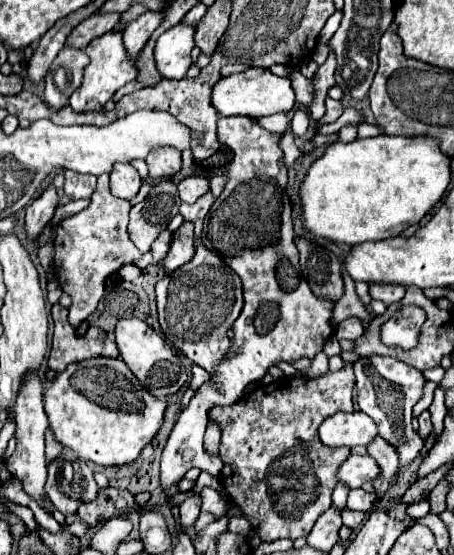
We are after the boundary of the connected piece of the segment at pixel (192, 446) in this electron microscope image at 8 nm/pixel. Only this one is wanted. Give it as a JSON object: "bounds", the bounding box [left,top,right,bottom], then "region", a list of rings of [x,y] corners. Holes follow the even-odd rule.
{"bounds":[161,117,333,493],"region":[[[219,117],[217,133],[219,133],[219,143],[227,145],[233,151],[233,159],[225,167],[213,167],[208,171],[201,170],[194,174],[201,177],[206,177],[207,174],[218,176],[221,173],[229,175],[229,181],[221,197],[213,203],[211,213],[207,215],[207,225],[203,225],[201,241],[209,251],[223,257],[223,261],[241,277],[245,305],[239,319],[233,325],[235,337],[233,337],[233,347],[229,357],[219,363],[215,377],[211,377],[207,383],[203,383],[197,389],[195,397],[183,409],[183,413],[179,415],[167,439],[167,445],[161,457],[161,491],[163,493],[167,493],[171,485],[181,481],[191,467],[209,471],[215,477],[221,473],[223,469],[221,459],[211,457],[209,453],[203,453],[203,433],[207,429],[207,411],[211,409],[211,405],[231,405],[239,401],[243,397],[243,389],[247,387],[247,383],[263,379],[263,375],[271,365],[291,363],[301,357],[315,357],[323,349],[323,343],[327,341],[327,337],[333,333],[329,325],[333,303],[327,299],[317,299],[301,275],[299,253],[295,247],[295,235],[293,235],[293,223],[291,223],[291,205],[289,205],[289,195],[285,191],[287,169],[283,163],[283,151],[279,147],[279,135],[259,127],[257,121],[251,117]],[[281,183],[283,183],[283,219],[281,219]]]}

